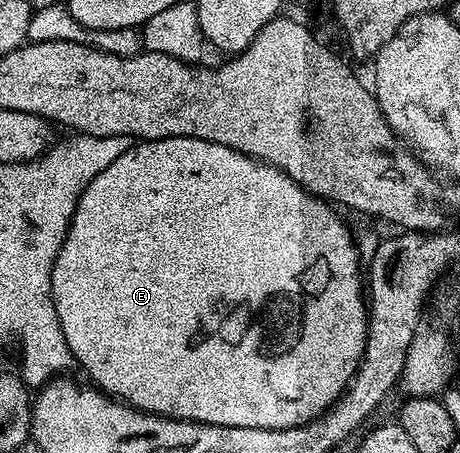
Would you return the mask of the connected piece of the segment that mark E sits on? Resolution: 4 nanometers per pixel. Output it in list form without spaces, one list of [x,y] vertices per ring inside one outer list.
[[[164,137],[164,138],[163,138],[163,139],[159,139],[159,140],[158,140],[158,141],[143,141],[143,140],[138,140],[138,141],[137,141],[137,142],[136,142],[136,143],[133,143],[133,144],[130,144],[130,146],[129,146],[129,149],[128,149],[128,150],[127,150],[127,151],[123,151],[123,155],[119,155],[119,159],[115,159],[115,163],[111,163],[111,167],[107,167],[107,168],[106,168],[106,169],[104,169],[104,170],[103,170],[103,171],[99,171],[99,175],[95,175],[95,179],[91,179],[91,183],[87,183],[87,187],[86,187],[86,188],[85,188],[85,189],[84,189],[84,190],[83,190],[83,192],[82,192],[82,193],[81,193],[81,197],[80,197],[80,198],[79,198],[79,200],[78,200],[78,201],[77,201],[77,206],[76,206],[76,207],[75,207],[75,211],[74,211],[74,212],[73,212],[73,218],[72,218],[72,219],[71,219],[71,223],[70,223],[70,224],[69,224],[69,230],[68,230],[68,231],[67,231],[67,235],[66,235],[66,236],[65,236],[65,238],[64,238],[64,239],[63,239],[63,243],[62,243],[62,244],[61,244],[61,246],[60,246],[60,247],[59,247],[59,255],[58,255],[58,256],[57,256],[57,258],[56,258],[56,259],[55,259],[55,260],[54,260],[54,261],[53,261],[53,270],[52,270],[52,271],[51,271],[51,291],[52,291],[52,292],[53,292],[53,298],[52,298],[52,303],[53,303],[53,305],[54,305],[54,307],[55,307],[55,312],[56,312],[56,314],[57,314],[57,316],[58,316],[58,319],[59,319],[59,327],[61,327],[61,328],[62,328],[62,331],[63,331],[63,338],[65,338],[65,339],[66,339],[66,350],[68,350],[68,352],[69,352],[69,353],[71,353],[71,352],[73,352],[73,357],[74,357],[74,359],[75,359],[75,360],[77,360],[77,361],[78,361],[78,363],[79,363],[79,364],[81,364],[81,365],[82,365],[82,367],[83,367],[83,368],[85,368],[85,373],[86,373],[86,375],[87,375],[87,376],[89,376],[89,377],[90,377],[90,378],[89,378],[89,377],[86,377],[86,378],[88,378],[88,380],[89,380],[89,381],[90,381],[90,382],[92,382],[92,384],[93,384],[93,385],[94,385],[94,386],[96,386],[96,388],[98,388],[98,389],[100,389],[100,390],[101,390],[101,392],[103,392],[103,393],[108,393],[108,394],[109,394],[109,396],[110,396],[110,397],[112,397],[112,398],[114,398],[114,399],[116,399],[116,400],[118,400],[118,401],[124,401],[124,402],[125,402],[125,404],[126,404],[126,405],[131,405],[131,406],[133,406],[133,408],[134,408],[134,409],[139,409],[139,410],[141,410],[141,412],[143,412],[143,413],[159,413],[159,414],[161,414],[161,416],[162,416],[162,417],[178,417],[178,419],[179,419],[179,420],[180,420],[180,421],[202,421],[202,422],[203,422],[203,423],[207,423],[207,424],[208,424],[208,425],[222,425],[222,426],[223,426],[223,427],[259,427],[259,428],[260,428],[260,429],[290,429],[290,428],[291,428],[291,427],[295,427],[295,426],[296,426],[296,425],[306,425],[306,424],[307,424],[307,422],[308,422],[308,421],[314,421],[314,419],[315,419],[315,418],[316,418],[316,417],[319,417],[319,416],[321,416],[321,414],[322,414],[322,413],[324,413],[324,412],[325,412],[325,410],[327,410],[327,409],[330,409],[330,407],[332,407],[332,406],[333,406],[333,404],[335,404],[335,402],[337,402],[337,400],[338,400],[338,399],[340,399],[340,397],[341,397],[341,395],[342,395],[342,393],[344,393],[344,391],[345,391],[345,386],[346,386],[346,385],[348,385],[348,384],[349,384],[349,380],[350,380],[350,379],[351,379],[351,378],[352,378],[352,377],[353,377],[353,375],[354,375],[354,373],[356,373],[356,371],[357,371],[357,365],[358,365],[358,363],[359,363],[359,362],[360,362],[360,361],[361,361],[361,356],[362,356],[362,355],[363,355],[363,351],[364,351],[364,350],[365,350],[365,338],[366,338],[366,337],[368,337],[368,335],[369,335],[369,318],[368,318],[368,316],[367,316],[367,297],[366,297],[366,294],[365,294],[365,293],[364,293],[364,292],[363,292],[363,262],[362,262],[362,260],[361,260],[361,258],[360,258],[360,257],[359,257],[359,256],[358,256],[358,247],[357,247],[357,245],[356,245],[356,244],[355,244],[355,233],[354,233],[354,230],[353,230],[353,229],[351,229],[351,230],[349,230],[349,229],[348,229],[348,227],[347,227],[347,226],[345,226],[345,221],[344,221],[344,219],[343,219],[343,218],[341,218],[341,217],[340,217],[340,215],[339,215],[339,214],[337,214],[337,213],[336,213],[336,211],[337,211],[337,212],[338,212],[338,210],[337,210],[337,209],[336,209],[336,208],[334,208],[334,206],[333,206],[333,205],[332,205],[332,204],[330,204],[330,202],[328,202],[328,201],[323,201],[323,200],[321,200],[321,198],[319,198],[319,197],[314,197],[314,196],[313,196],[313,194],[311,194],[311,193],[309,193],[309,192],[308,192],[308,191],[306,191],[306,189],[301,189],[301,188],[300,188],[300,187],[299,187],[299,186],[297,186],[297,185],[296,185],[296,183],[295,183],[295,182],[293,182],[293,181],[292,181],[292,179],[291,179],[291,178],[290,178],[290,177],[289,177],[289,176],[287,176],[287,175],[286,175],[286,174],[285,174],[285,173],[284,173],[284,172],[283,172],[283,171],[279,171],[279,170],[278,170],[278,169],[277,169],[277,168],[275,168],[275,167],[274,167],[274,165],[266,165],[266,164],[265,164],[265,162],[263,162],[263,161],[257,161],[257,160],[256,160],[256,159],[255,159],[255,158],[253,158],[253,157],[248,157],[248,156],[247,156],[247,155],[243,155],[243,154],[242,154],[242,153],[240,153],[240,152],[239,152],[239,151],[235,151],[235,150],[234,150],[234,149],[232,149],[232,148],[231,148],[231,147],[223,147],[223,146],[222,146],[222,145],[220,145],[220,144],[219,144],[219,143],[211,143],[211,142],[210,142],[210,141],[204,141],[204,140],[203,140],[203,139],[195,139],[195,138],[194,138],[194,137]]]

